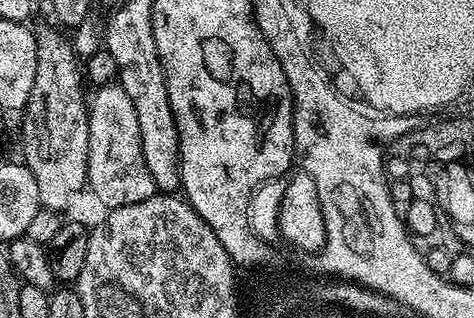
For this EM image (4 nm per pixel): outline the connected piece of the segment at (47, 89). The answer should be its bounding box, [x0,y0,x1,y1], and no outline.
[22,29,90,212]

